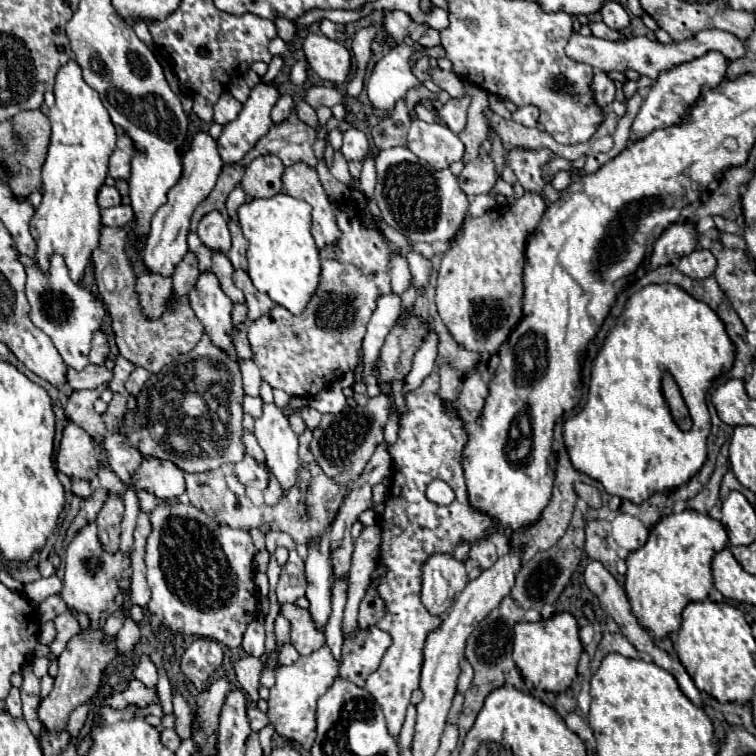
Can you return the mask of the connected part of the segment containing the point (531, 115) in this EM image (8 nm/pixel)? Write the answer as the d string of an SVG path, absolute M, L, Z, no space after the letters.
M524 106L518 108L512 118L524 126L536 126L538 124L538 116L540 116L540 108L538 106Z

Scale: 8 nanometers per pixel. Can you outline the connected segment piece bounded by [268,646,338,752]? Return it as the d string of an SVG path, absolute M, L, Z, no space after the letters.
M322 646L320 650L308 656L300 656L298 662L294 662L292 666L282 666L276 672L276 684L270 690L268 700L268 718L282 738L310 752L312 742L316 738L316 700L332 686L336 676L338 662L332 656L332 650L328 650L328 646Z

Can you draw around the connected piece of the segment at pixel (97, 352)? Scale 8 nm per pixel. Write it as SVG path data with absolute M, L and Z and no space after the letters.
M96 332L94 340L92 340L92 350L90 350L90 362L92 364L104 364L106 358L110 354L110 346L108 346L108 338L104 332Z

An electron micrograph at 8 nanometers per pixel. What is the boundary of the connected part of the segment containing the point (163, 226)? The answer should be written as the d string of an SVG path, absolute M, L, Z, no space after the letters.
M198 132L192 136L188 148L182 152L182 162L184 162L184 172L182 178L170 188L168 192L168 202L162 204L156 214L152 216L152 226L150 234L144 246L144 264L148 270L158 272L162 276L170 276L174 272L174 266L184 258L188 252L188 228L190 228L190 218L196 206L214 190L216 178L220 176L220 170L224 166L220 154L218 154L218 144L208 132Z

